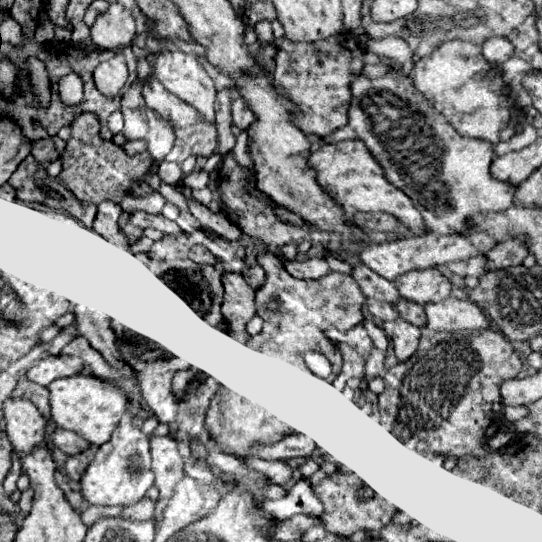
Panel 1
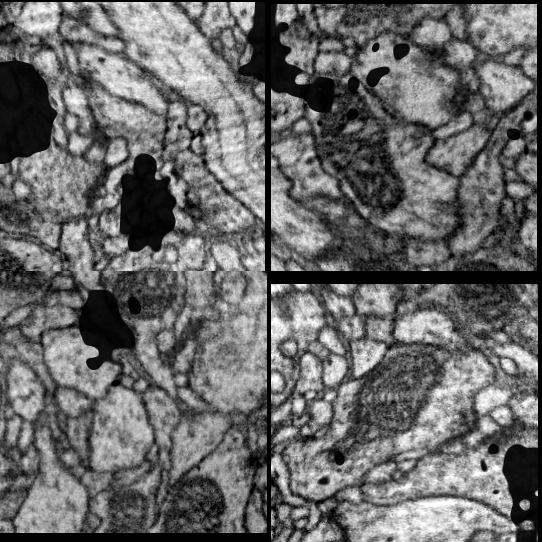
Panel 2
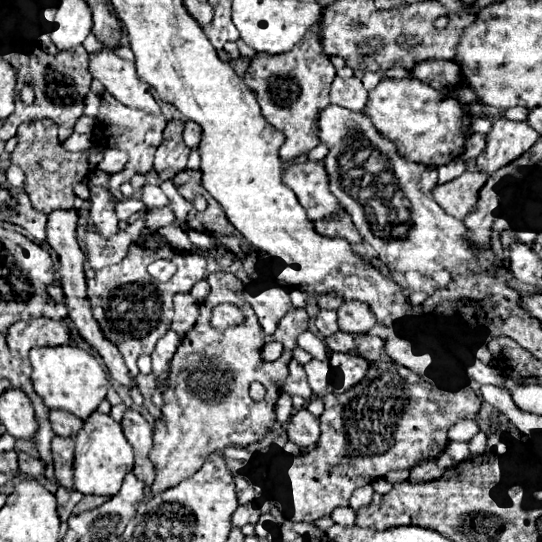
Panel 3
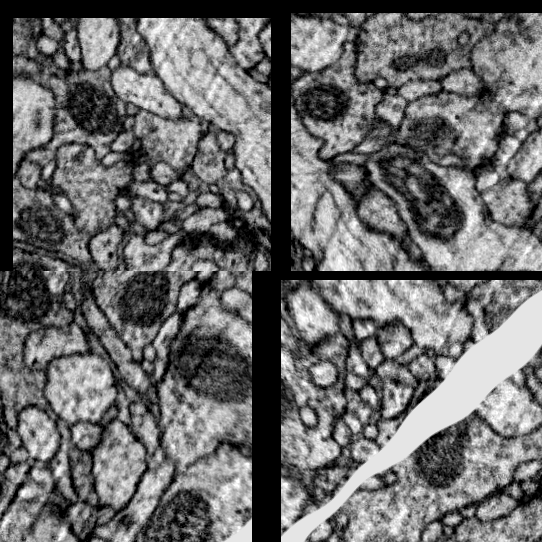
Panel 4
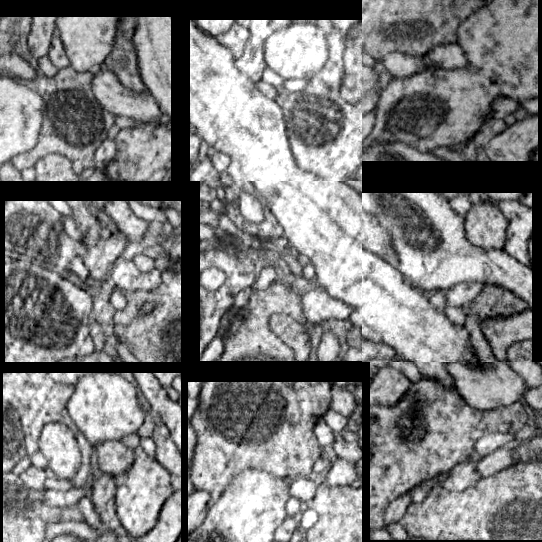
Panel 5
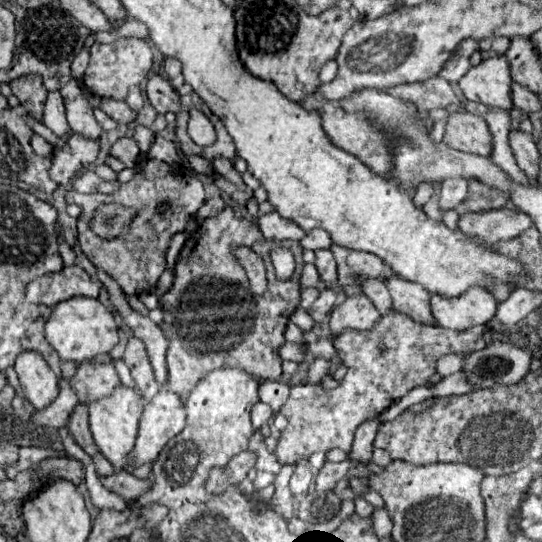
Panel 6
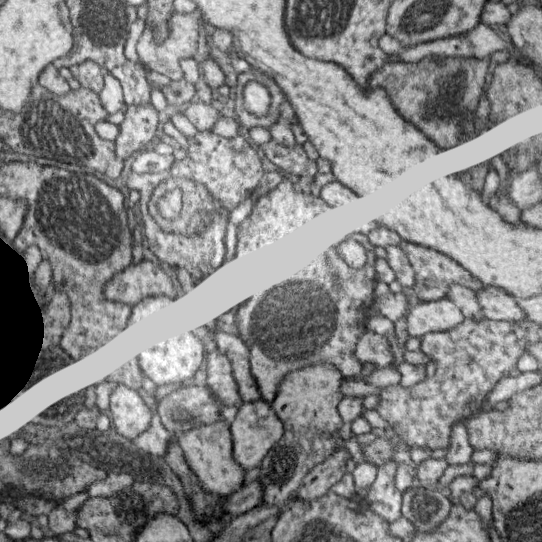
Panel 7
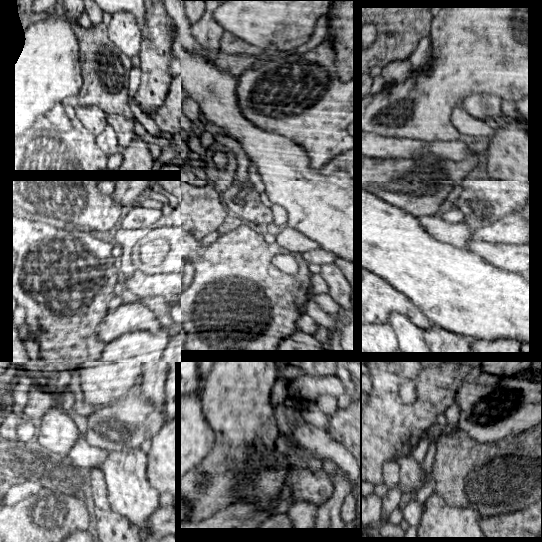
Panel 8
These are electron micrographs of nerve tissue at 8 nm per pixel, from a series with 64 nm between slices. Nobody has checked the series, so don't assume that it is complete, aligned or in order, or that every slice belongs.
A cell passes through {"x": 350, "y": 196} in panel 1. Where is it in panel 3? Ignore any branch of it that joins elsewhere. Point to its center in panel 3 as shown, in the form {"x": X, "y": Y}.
{"x": 310, "y": 182}

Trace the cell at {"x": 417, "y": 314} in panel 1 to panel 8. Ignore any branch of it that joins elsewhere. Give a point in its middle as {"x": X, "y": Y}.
{"x": 441, "y": 343}

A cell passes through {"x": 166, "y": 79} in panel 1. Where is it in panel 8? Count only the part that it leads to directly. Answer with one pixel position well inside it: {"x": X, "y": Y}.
{"x": 123, "y": 30}

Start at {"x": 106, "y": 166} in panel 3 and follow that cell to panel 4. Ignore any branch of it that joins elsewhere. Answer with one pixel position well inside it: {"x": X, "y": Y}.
{"x": 163, "y": 173}

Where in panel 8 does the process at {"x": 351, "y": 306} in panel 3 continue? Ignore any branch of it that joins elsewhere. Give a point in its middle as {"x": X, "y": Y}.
{"x": 370, "y": 295}

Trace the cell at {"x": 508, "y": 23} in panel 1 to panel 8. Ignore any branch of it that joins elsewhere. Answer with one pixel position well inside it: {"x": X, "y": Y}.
{"x": 402, "y": 21}

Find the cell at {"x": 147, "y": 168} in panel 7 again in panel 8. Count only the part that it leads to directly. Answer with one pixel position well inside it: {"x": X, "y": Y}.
{"x": 138, "y": 217}

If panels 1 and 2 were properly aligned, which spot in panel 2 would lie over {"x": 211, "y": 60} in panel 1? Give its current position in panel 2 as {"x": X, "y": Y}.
{"x": 162, "y": 66}

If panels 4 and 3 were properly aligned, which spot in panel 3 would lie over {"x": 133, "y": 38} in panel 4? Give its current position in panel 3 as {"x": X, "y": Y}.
{"x": 109, "y": 19}

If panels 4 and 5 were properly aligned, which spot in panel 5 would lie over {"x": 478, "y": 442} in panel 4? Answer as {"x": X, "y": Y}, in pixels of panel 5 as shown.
{"x": 450, "y": 409}

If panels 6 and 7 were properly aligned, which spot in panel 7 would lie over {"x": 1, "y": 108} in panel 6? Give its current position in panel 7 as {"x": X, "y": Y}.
{"x": 61, "y": 94}

